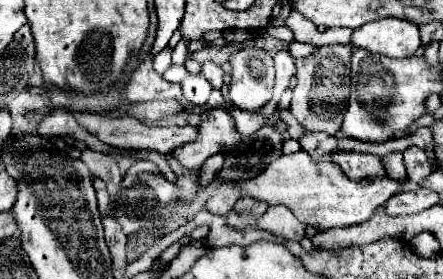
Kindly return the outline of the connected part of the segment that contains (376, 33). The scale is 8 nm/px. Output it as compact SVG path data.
M398 18L378 19L358 27L352 33L352 43L388 57L410 57L422 45L418 25Z

